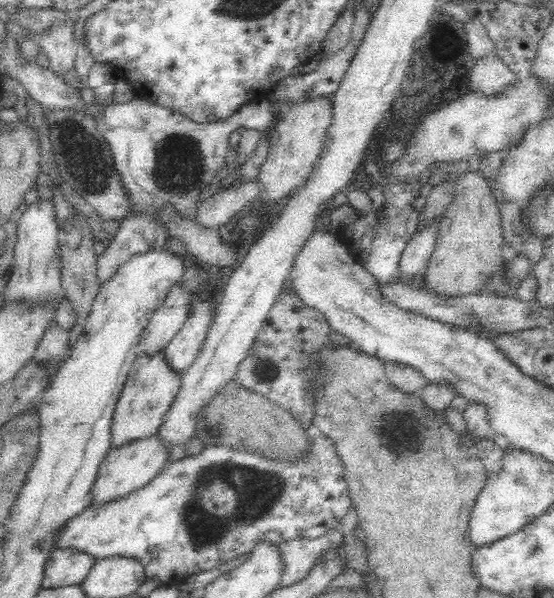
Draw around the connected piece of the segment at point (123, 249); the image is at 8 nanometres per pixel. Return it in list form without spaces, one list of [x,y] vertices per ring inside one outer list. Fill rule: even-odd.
[[[127,217],[120,221],[121,228],[114,241],[98,257],[97,274],[100,280],[111,278],[117,269],[133,256],[167,250],[167,233],[163,226],[147,217]]]

